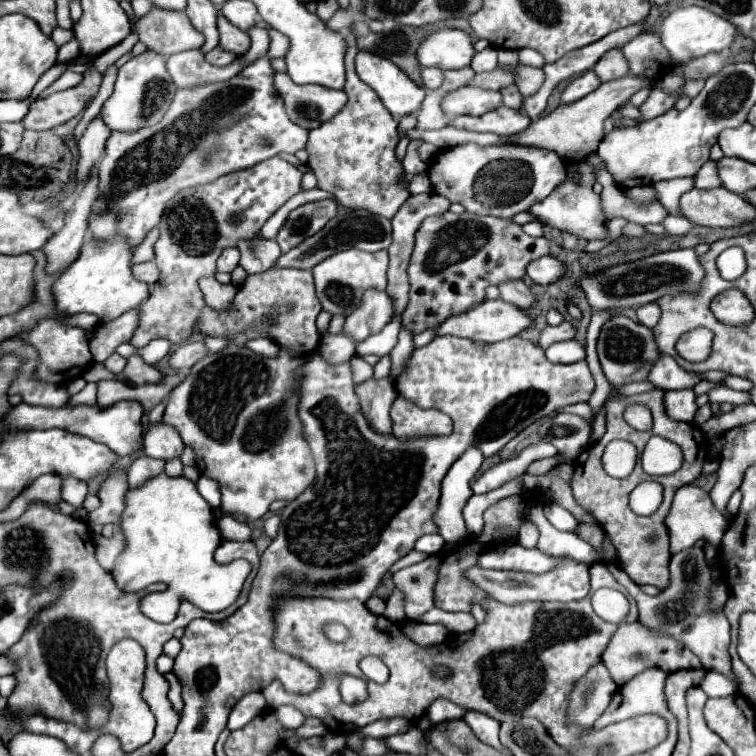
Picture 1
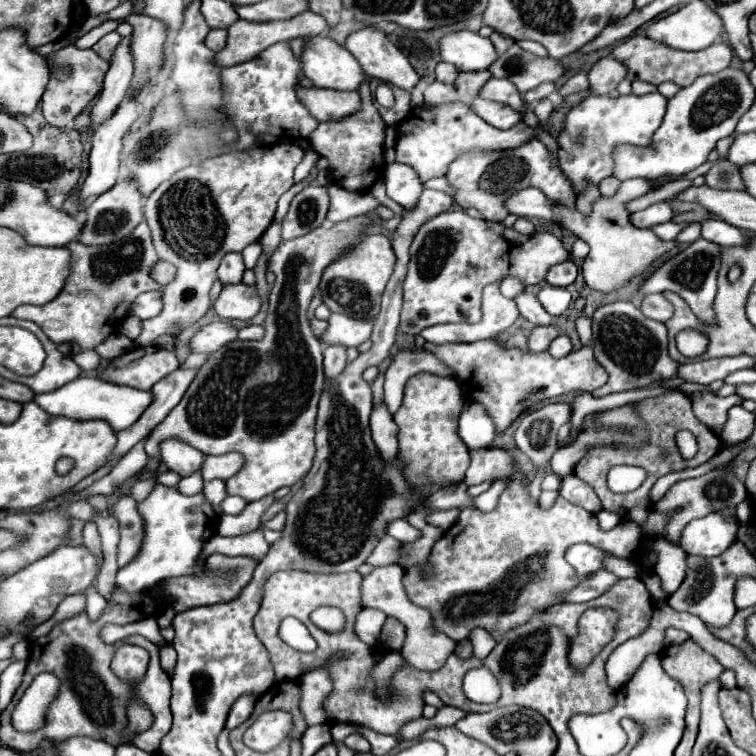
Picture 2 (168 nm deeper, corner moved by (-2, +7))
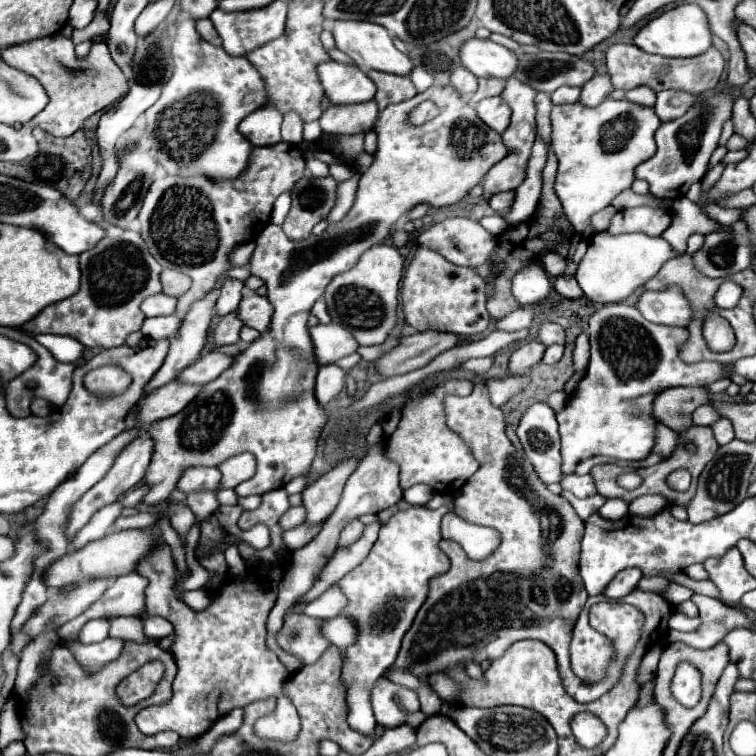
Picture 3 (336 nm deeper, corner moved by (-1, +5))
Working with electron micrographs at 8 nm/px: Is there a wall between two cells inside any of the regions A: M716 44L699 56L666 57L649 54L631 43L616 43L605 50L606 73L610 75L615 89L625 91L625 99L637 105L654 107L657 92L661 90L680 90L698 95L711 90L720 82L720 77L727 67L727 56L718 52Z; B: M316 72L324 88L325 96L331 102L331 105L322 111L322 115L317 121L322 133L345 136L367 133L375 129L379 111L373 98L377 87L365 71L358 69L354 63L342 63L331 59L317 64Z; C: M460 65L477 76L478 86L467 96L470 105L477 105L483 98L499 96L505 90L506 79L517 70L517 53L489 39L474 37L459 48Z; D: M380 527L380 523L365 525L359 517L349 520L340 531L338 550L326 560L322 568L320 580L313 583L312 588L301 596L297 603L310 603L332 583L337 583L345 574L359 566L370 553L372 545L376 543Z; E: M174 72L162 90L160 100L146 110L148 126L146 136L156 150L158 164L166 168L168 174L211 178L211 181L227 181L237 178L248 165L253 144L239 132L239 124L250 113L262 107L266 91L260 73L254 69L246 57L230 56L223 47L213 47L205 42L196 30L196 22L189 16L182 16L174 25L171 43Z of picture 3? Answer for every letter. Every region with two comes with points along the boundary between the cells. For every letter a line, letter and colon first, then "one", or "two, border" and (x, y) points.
A: two, border (625, 91), (636, 86), (647, 85), (656, 93)
B: two, border (372, 99), (360, 101), (356, 104), (331, 105)
C: two, border (477, 78), (497, 77), (505, 80)
D: two, border (365, 525), (362, 535), (354, 543), (338, 550)
E: one

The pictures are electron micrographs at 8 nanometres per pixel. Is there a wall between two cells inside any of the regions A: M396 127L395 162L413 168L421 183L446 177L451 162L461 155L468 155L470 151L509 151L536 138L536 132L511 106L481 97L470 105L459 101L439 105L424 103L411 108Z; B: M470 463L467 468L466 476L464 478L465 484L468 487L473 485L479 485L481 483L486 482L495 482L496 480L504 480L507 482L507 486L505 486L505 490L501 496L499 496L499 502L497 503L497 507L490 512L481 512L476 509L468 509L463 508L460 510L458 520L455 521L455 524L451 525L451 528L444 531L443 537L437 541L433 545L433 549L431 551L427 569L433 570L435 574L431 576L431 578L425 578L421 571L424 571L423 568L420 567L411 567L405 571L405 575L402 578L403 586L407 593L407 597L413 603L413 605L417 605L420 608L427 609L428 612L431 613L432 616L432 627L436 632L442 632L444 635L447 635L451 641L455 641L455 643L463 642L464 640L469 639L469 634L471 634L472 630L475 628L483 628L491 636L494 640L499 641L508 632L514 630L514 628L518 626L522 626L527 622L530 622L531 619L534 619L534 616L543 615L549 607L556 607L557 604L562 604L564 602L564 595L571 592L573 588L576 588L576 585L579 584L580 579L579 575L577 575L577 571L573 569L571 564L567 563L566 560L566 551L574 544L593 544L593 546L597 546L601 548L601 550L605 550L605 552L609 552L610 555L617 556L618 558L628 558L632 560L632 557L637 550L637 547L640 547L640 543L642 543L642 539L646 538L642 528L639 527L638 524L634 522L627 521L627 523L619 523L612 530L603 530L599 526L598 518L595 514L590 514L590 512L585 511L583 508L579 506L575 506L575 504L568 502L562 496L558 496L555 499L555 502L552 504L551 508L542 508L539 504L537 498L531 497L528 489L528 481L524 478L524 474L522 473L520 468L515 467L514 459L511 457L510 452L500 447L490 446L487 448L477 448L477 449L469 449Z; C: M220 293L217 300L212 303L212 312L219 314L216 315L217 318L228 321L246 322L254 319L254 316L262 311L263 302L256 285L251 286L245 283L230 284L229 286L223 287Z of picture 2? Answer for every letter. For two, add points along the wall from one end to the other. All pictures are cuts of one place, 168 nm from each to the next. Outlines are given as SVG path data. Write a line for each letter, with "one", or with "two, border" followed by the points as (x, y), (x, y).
A: two, border (470, 105), (479, 116), (500, 129), (507, 129), (519, 120), (522, 120)
B: one
C: one

